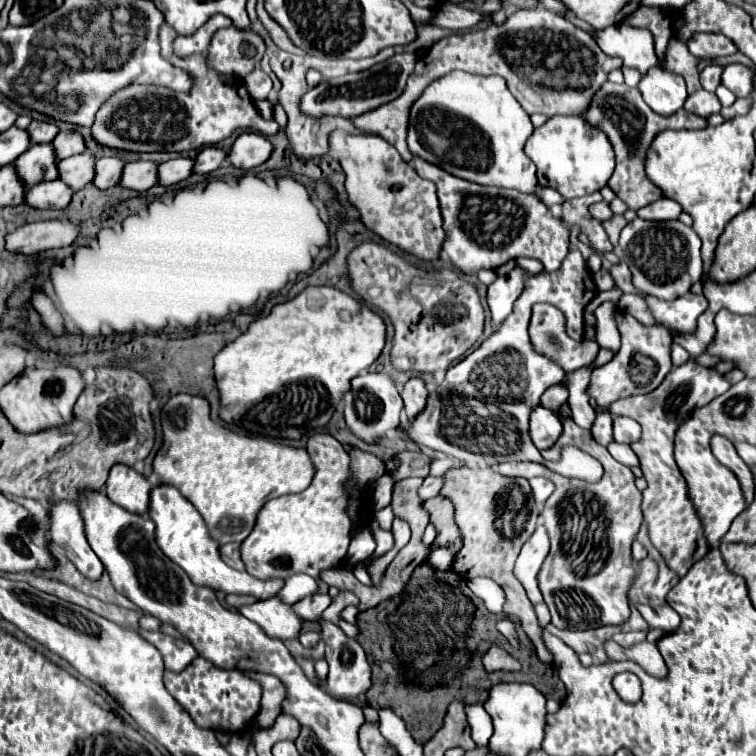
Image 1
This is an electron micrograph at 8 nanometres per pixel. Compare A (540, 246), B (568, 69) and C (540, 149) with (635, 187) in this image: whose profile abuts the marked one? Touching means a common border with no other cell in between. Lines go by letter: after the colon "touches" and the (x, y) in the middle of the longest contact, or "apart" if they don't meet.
A: apart
B: touches (592, 96)
C: touches (607, 139)

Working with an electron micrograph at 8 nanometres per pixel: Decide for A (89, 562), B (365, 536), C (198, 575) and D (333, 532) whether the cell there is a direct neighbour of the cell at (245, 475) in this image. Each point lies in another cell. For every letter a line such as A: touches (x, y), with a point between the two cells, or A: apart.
A: apart
B: apart
C: touches (196, 508)
D: touches (285, 494)

